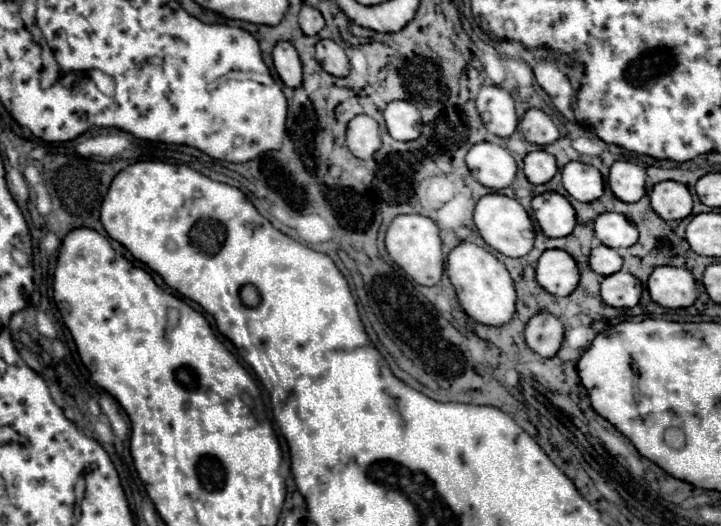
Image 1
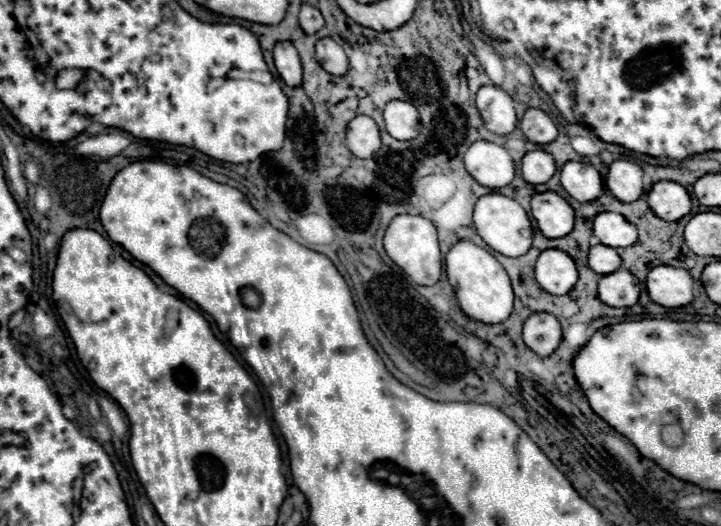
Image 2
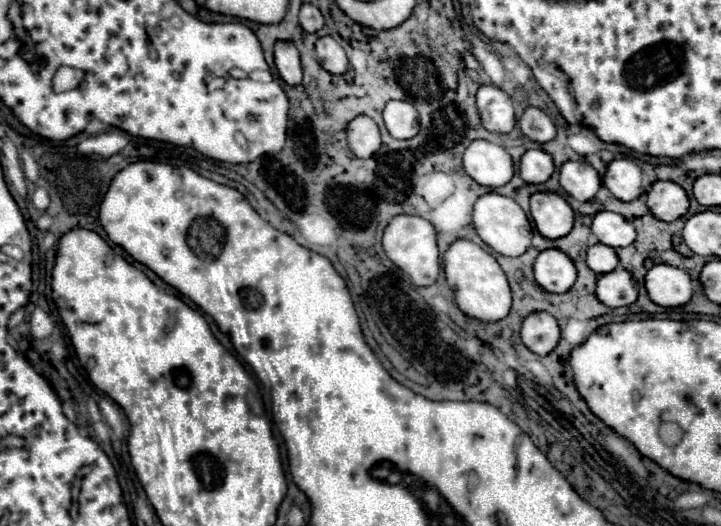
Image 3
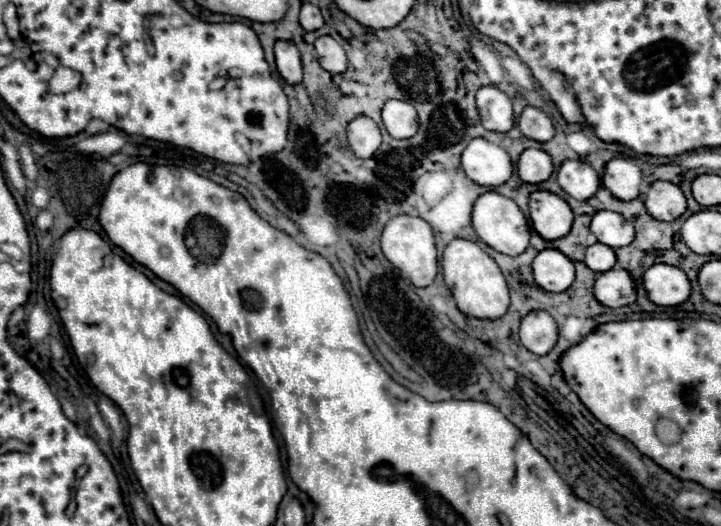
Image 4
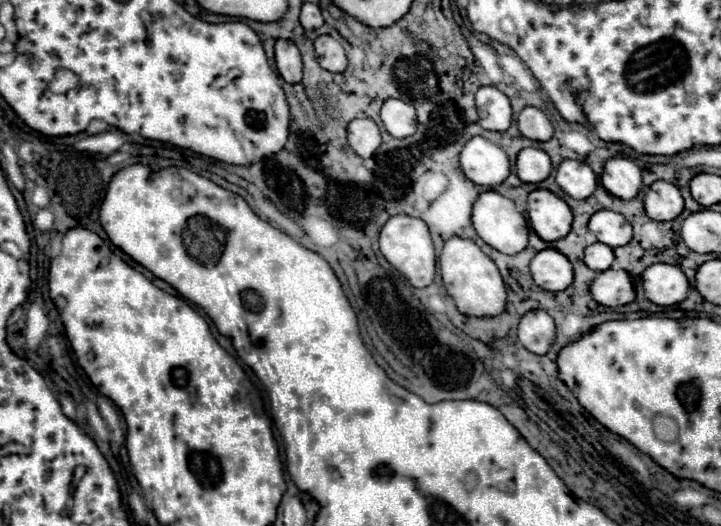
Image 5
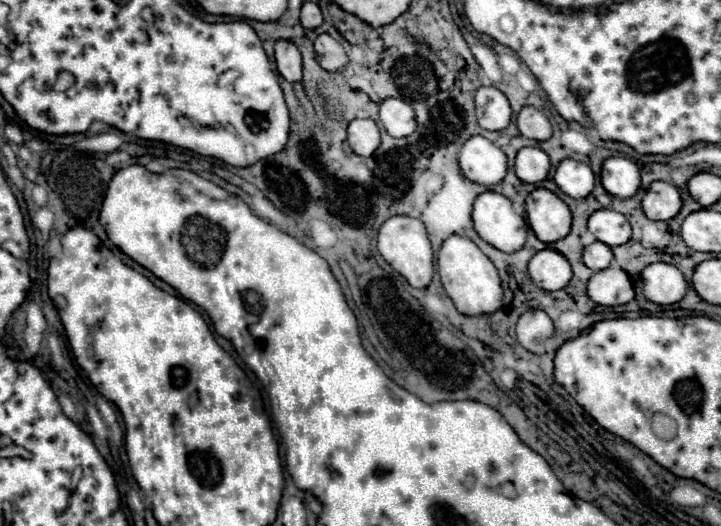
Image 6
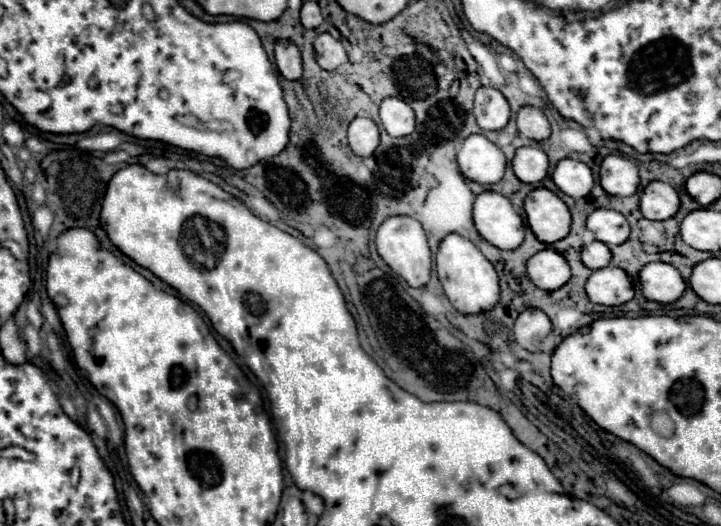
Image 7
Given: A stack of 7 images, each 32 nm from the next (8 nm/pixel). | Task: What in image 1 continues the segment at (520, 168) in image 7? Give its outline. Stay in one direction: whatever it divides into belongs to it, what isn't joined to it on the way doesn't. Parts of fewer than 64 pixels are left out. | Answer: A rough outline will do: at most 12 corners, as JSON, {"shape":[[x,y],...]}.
{"shape":[[544,150],[524,158],[532,184],[546,184],[558,172],[556,158]]}

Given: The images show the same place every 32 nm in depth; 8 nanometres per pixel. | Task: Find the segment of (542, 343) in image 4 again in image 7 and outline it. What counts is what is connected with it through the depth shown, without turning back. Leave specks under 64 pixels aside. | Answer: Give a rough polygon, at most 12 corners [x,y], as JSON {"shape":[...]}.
{"shape":[[524,310],[514,324],[516,342],[540,352],[542,340],[552,332],[550,318]]}

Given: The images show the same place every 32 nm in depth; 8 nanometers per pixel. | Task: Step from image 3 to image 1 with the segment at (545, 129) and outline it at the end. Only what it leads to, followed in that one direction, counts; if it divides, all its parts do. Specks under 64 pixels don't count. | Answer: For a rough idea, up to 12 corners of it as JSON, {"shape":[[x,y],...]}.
{"shape":[[528,110],[520,122],[526,140],[546,146],[558,128],[542,110]]}

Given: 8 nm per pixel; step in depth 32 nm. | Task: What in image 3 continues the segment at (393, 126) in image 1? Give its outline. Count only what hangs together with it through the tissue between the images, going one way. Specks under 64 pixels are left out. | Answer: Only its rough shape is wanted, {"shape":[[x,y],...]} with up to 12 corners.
{"shape":[[390,100],[384,124],[392,138],[408,140],[420,130],[410,102]]}

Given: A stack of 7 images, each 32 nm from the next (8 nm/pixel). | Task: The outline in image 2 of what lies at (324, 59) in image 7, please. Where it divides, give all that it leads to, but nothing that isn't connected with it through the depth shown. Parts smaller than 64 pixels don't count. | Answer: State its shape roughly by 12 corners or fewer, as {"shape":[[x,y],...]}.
{"shape":[[332,38],[316,42],[316,60],[334,76],[348,72],[348,58]]}

